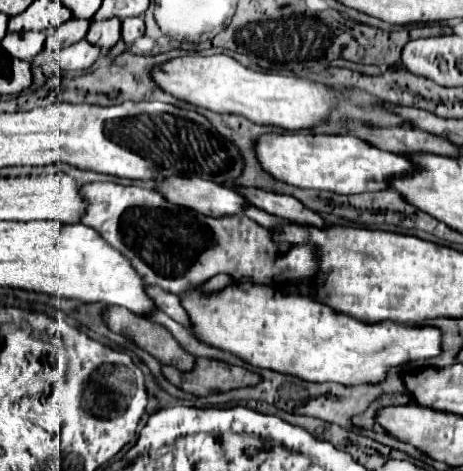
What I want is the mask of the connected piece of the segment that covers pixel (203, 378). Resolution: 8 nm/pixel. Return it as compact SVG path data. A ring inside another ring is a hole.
M196 358L194 368L188 372L162 366L162 374L166 376L168 382L194 396L208 396L214 392L226 392L226 390L252 386L260 382L260 376L246 368L230 366L226 362L218 362L210 358Z

